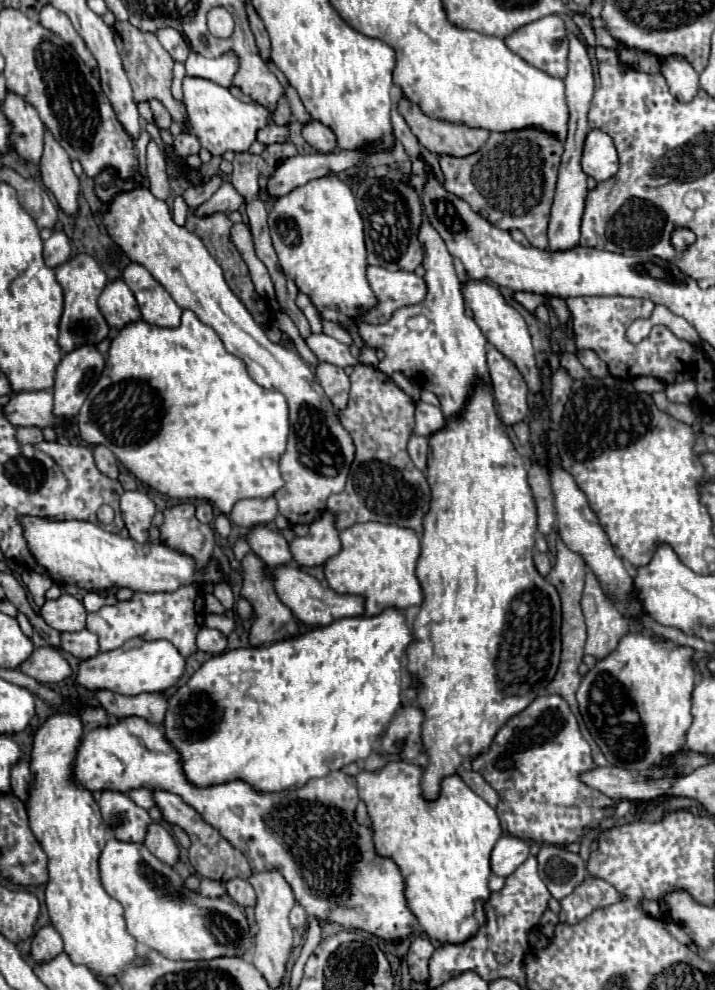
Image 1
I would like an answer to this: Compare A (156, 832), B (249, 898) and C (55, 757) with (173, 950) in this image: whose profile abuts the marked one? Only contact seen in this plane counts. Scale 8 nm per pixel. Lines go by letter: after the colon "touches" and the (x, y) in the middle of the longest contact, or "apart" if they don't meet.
A: touches (156, 856)
B: touches (235, 901)
C: touches (113, 897)

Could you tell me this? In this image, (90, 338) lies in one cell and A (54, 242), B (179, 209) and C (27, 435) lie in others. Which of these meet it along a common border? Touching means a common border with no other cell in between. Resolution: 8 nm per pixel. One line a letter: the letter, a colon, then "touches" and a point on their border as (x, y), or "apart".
A: touches (65, 261)
B: apart
C: apart

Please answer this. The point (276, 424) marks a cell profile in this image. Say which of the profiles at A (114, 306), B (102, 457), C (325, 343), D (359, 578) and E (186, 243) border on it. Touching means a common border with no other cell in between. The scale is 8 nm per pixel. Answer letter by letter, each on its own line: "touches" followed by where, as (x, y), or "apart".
A: touches (128, 324)
B: touches (111, 452)
C: apart
D: apart
E: touches (256, 383)

